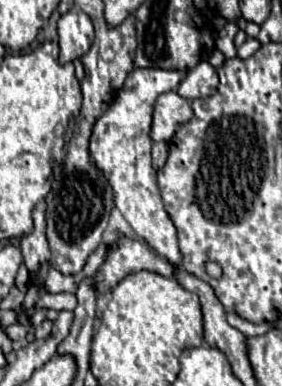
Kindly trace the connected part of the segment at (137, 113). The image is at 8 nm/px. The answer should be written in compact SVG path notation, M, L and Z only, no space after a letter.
M134 69L128 73L124 87L118 91L112 105L102 113L92 129L90 137L90 161L106 177L112 187L114 203L120 213L128 219L132 229L140 239L144 239L158 255L180 265L180 251L176 241L176 229L164 211L158 185L154 181L154 169L150 165L150 125L154 101L160 93L176 91L178 83L184 79L182 71L164 71L164 69Z

